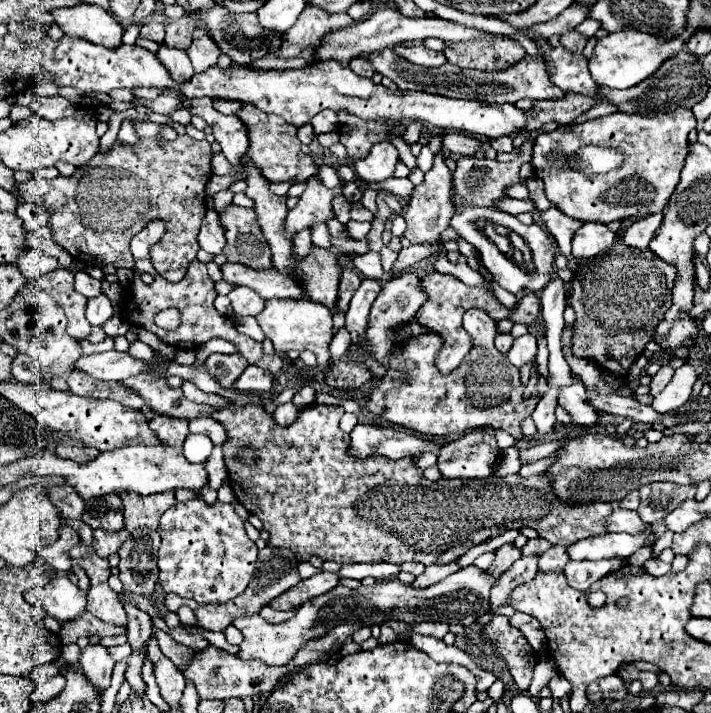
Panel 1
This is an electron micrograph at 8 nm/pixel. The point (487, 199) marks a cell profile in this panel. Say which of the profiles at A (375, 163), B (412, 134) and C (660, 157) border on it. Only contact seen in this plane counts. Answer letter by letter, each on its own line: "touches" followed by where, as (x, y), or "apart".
A: apart
B: apart
C: touches (533, 148)

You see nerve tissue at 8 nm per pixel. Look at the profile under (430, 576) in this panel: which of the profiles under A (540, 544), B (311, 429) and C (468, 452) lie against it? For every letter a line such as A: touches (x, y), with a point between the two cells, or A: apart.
A: apart
B: touches (441, 563)
C: apart

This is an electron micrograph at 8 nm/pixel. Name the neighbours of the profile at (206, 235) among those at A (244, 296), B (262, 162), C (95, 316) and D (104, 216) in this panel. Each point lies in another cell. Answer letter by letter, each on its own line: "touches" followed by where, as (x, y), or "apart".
A: apart
B: apart
C: apart
D: touches (199, 229)

